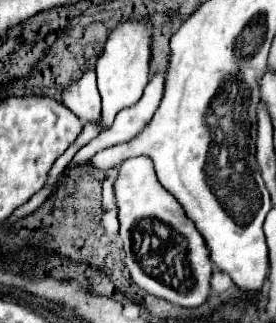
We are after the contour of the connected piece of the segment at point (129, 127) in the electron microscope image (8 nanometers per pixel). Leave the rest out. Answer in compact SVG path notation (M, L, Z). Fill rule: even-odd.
M161 73L157 77L153 77L145 87L143 97L135 105L119 111L119 115L115 117L115 123L109 129L105 129L95 141L87 143L75 155L73 163L69 163L67 169L71 169L75 163L83 163L83 159L91 159L95 153L99 153L111 145L131 141L145 127L145 123L151 119L151 115L157 111L159 99L163 97L163 77L165 75L161 75Z

